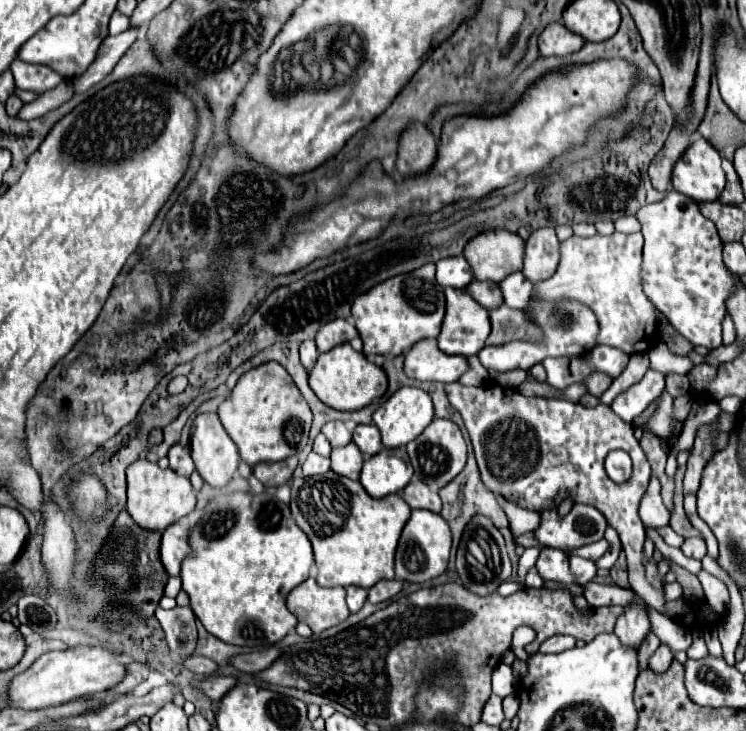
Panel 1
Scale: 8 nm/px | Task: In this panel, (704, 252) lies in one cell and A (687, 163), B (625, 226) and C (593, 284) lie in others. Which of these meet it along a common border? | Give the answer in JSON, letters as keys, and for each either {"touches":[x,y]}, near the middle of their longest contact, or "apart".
{"A":{"touches":[687,196]},"B":{"touches":[638,221]},"C":{"touches":[641,274]}}

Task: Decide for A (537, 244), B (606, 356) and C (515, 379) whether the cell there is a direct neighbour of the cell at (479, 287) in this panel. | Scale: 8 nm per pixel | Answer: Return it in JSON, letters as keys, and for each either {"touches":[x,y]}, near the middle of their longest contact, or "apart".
{"A":"apart","B":"apart","C":"apart"}

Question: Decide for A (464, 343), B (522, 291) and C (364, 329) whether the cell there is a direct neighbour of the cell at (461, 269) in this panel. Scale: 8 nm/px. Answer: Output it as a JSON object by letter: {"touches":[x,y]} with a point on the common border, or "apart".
{"A":{"touches":[454,288]},"B":"apart","C":{"touches":[435,277]}}

